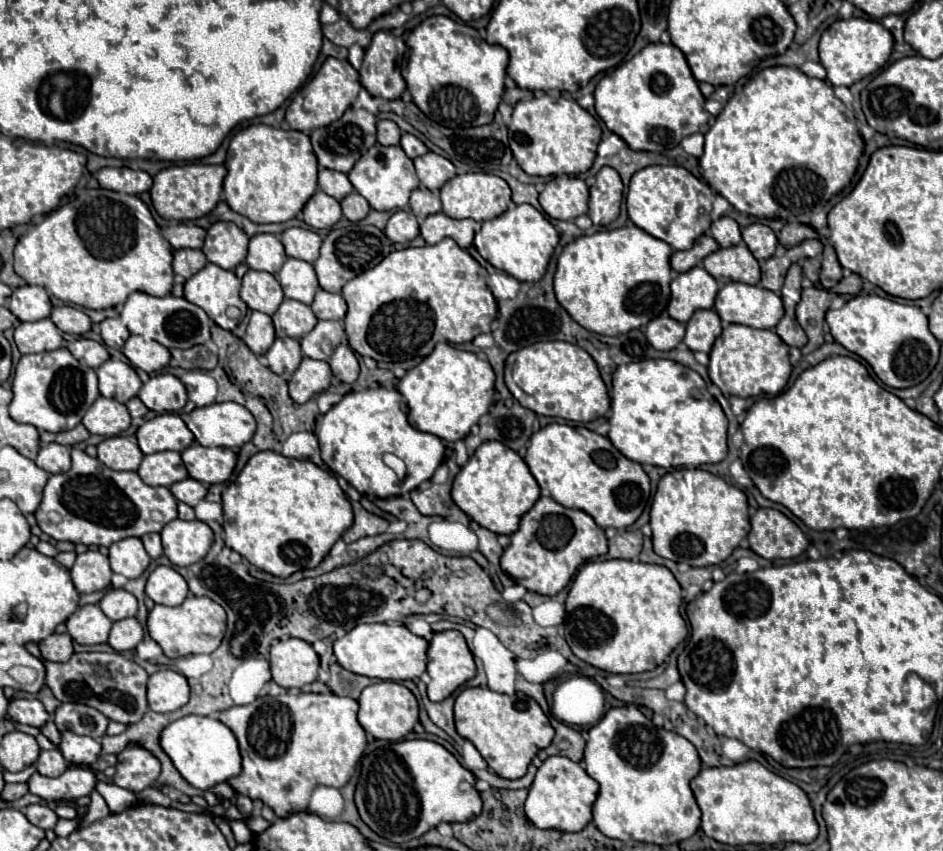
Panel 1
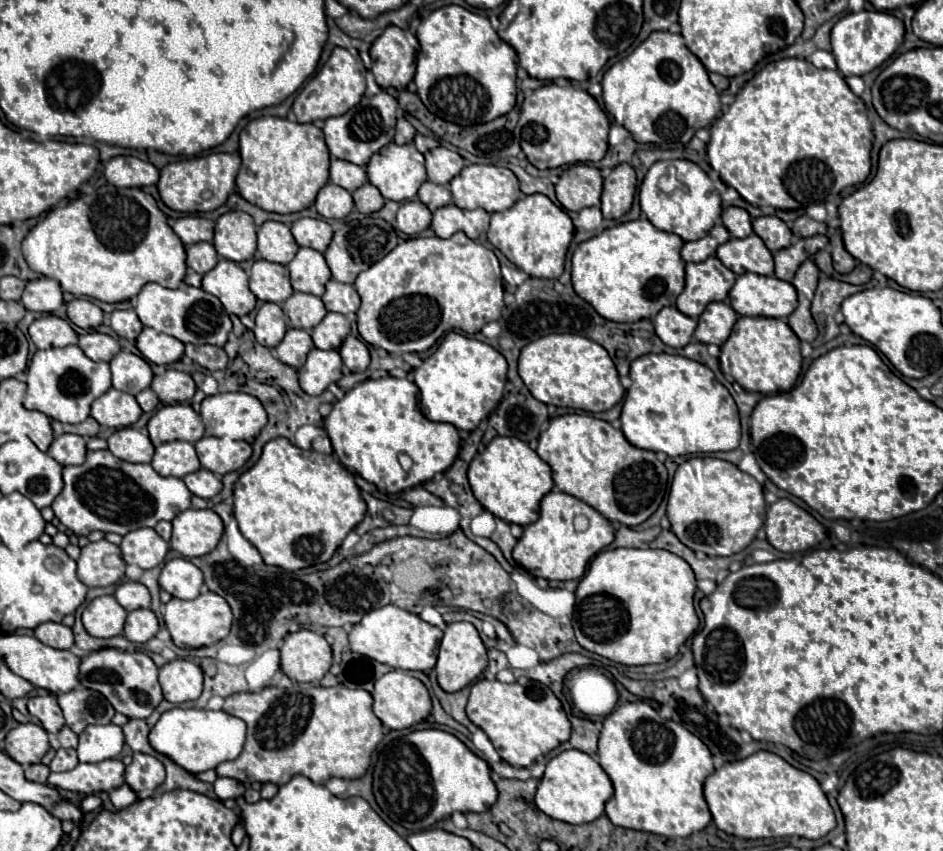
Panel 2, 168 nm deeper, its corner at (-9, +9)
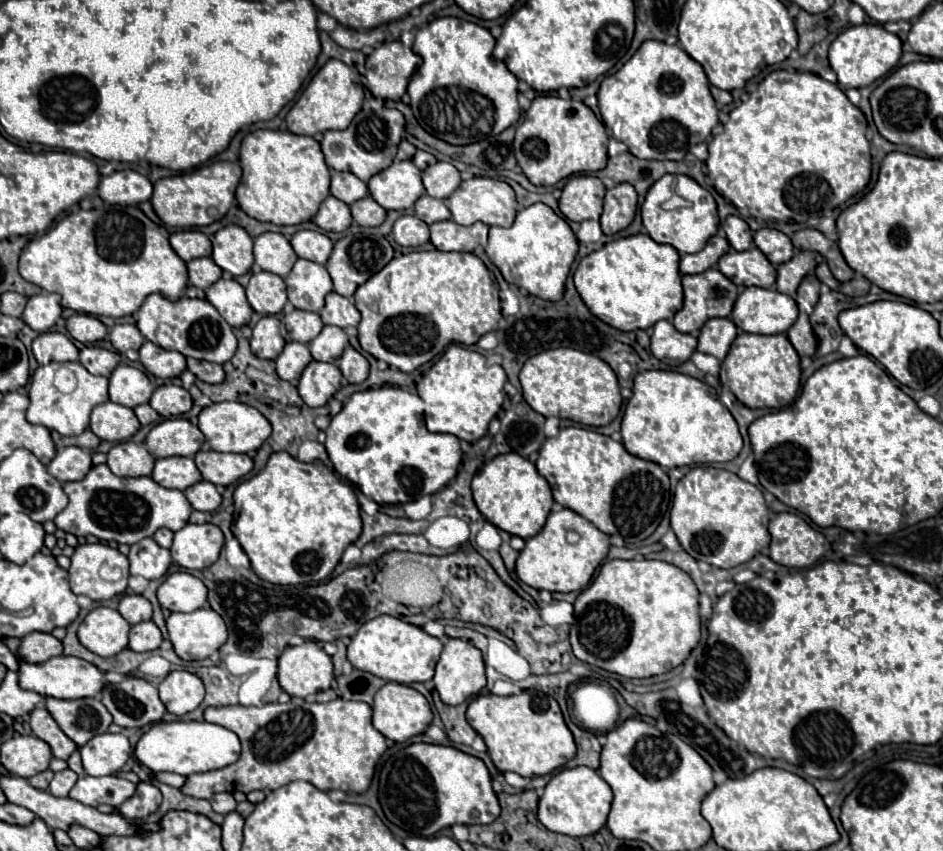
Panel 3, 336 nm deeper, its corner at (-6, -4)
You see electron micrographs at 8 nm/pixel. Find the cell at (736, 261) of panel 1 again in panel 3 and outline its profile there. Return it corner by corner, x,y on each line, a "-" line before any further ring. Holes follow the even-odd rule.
756,247
746,251
728,251
718,261
718,269
738,287
754,285
770,289
776,281
774,265

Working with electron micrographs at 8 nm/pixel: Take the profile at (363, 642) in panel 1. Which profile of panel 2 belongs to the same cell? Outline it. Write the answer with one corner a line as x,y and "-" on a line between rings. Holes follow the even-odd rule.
383,606
379,610
367,612
359,624
353,626
349,634
351,650
361,656
371,656
391,668
401,670
429,670
437,662
439,642
443,632
437,626
423,622
417,614
411,614
397,606

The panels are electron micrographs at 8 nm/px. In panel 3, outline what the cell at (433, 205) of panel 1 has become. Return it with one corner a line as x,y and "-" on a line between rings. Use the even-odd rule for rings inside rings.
422,195
416,205
414,205
416,217
420,217
424,223
432,225
436,221
446,221
450,219
450,211
442,199
434,199
430,195

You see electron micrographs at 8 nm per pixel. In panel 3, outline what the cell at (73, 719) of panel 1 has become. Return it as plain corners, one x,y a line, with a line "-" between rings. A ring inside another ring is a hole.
98,697
62,701
62,699
46,699
46,709
56,719
60,729
78,745
82,747
88,739
106,733
112,715
100,703

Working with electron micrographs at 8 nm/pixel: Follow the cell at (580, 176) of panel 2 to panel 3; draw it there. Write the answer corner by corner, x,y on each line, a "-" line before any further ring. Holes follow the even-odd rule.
574,175
562,189
558,207
568,221
598,219
602,213
604,185
594,175

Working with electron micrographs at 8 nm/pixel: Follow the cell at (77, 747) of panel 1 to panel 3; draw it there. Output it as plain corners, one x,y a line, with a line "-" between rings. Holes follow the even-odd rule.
102,733
92,737
86,745
80,747
82,765
86,775
102,777
118,773
130,757
128,737
122,733

